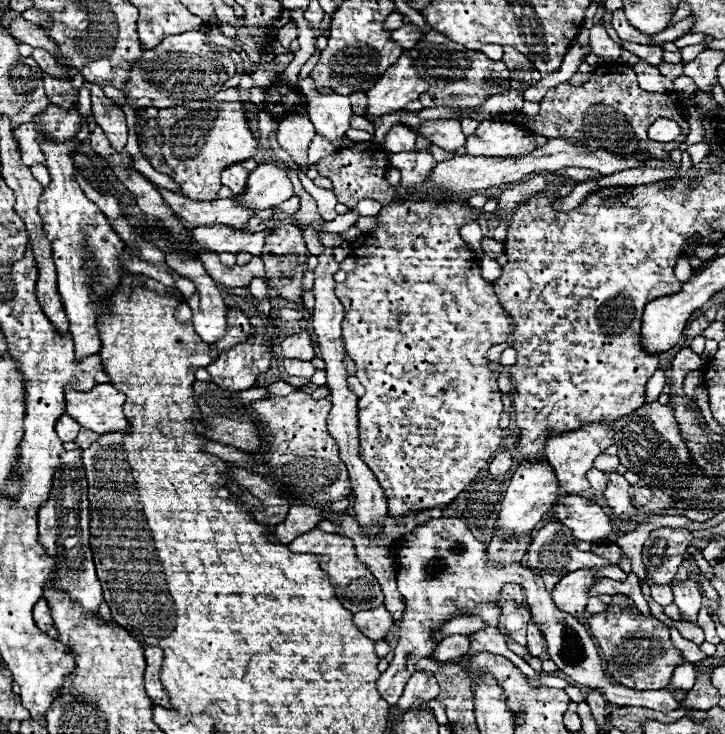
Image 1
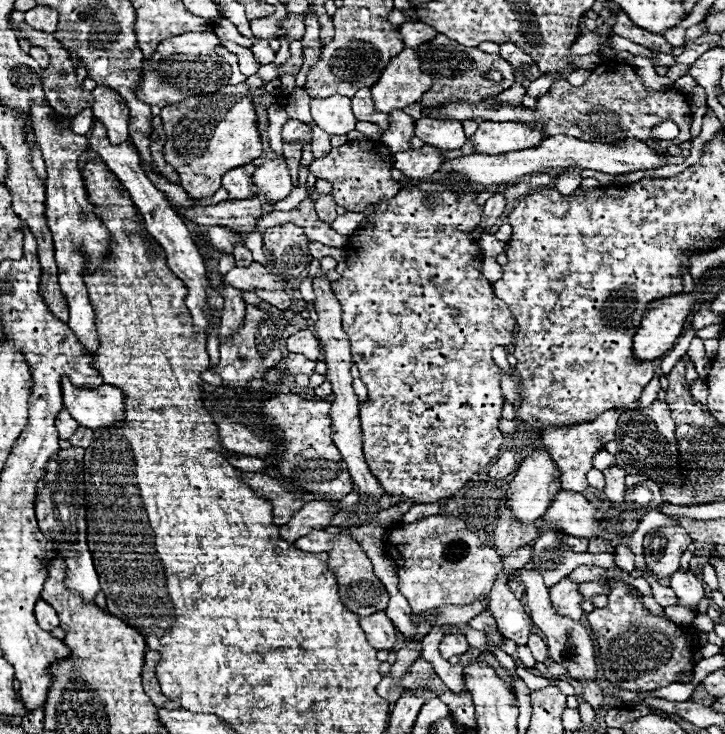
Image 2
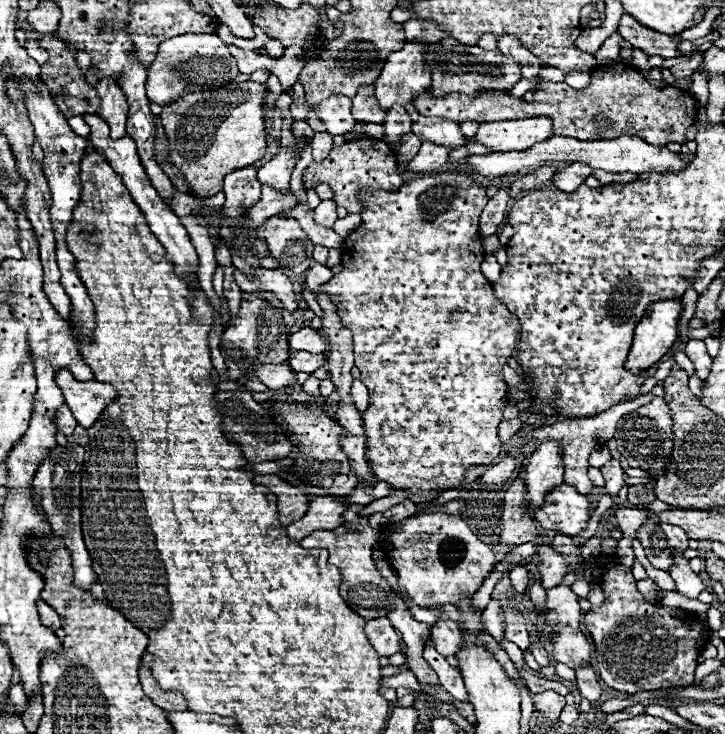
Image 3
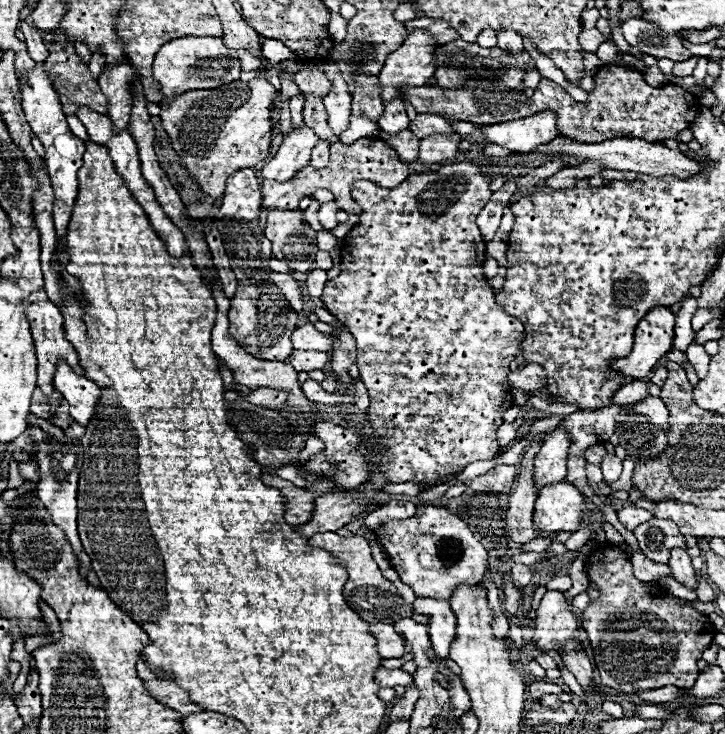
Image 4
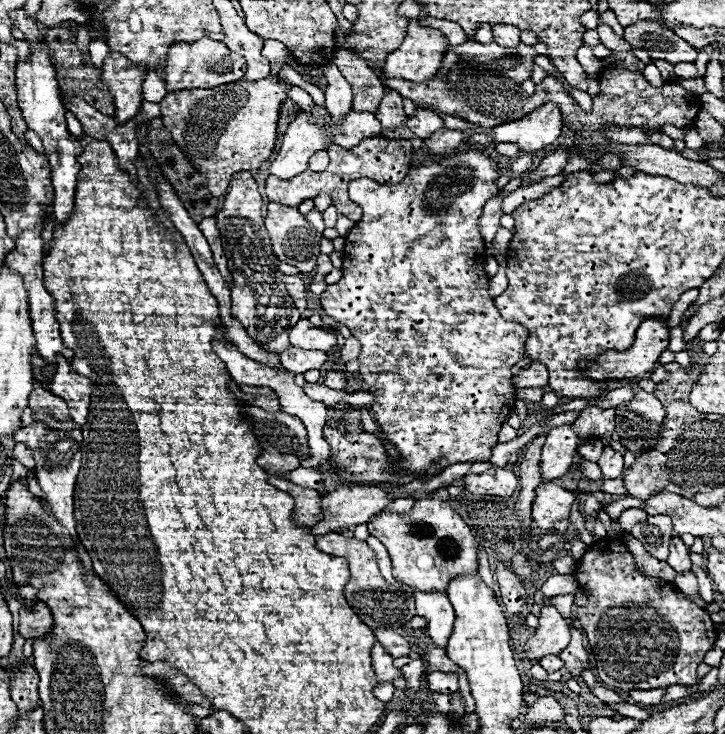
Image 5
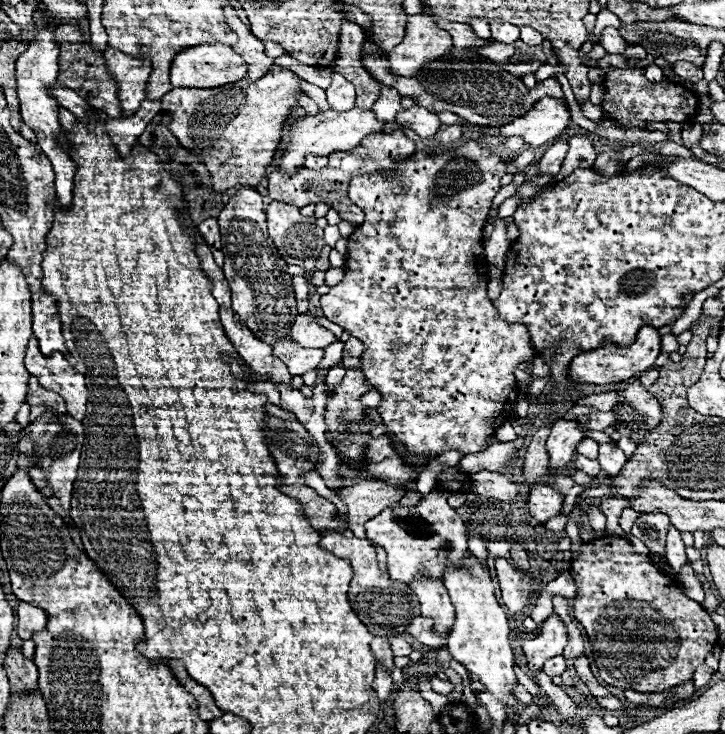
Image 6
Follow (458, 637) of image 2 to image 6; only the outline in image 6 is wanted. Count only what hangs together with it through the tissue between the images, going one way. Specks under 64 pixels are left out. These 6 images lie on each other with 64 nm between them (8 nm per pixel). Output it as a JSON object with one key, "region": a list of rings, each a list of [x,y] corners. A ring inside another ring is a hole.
{"region":[[[416,580],[410,588],[420,600],[420,614],[434,620],[434,632],[440,636],[448,634],[454,624],[454,606],[444,584],[438,580]]]}

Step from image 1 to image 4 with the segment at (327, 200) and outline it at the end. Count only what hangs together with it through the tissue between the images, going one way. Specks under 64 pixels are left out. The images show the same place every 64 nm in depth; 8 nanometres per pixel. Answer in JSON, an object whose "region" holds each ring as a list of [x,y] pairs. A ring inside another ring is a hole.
{"region":[[[326,202],[326,204],[320,206],[320,210],[318,210],[318,220],[320,220],[320,224],[322,224],[326,230],[332,230],[332,228],[338,224],[336,212],[338,212],[338,208],[336,208],[334,202]]]}

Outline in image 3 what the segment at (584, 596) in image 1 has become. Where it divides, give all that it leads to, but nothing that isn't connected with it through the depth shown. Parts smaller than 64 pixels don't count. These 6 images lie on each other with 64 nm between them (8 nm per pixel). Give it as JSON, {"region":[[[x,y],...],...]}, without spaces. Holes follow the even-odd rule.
{"region":[[[554,586],[546,590],[546,620],[548,624],[570,624],[570,626],[580,626],[580,606],[578,606],[578,596],[572,592],[570,586]]]}

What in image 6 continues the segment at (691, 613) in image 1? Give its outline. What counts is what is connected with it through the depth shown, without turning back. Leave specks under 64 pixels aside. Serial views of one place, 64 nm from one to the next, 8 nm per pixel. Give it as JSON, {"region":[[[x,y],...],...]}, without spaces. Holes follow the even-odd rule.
{"region":[[[670,526],[670,532],[668,532],[668,540],[666,540],[666,562],[678,572],[682,566],[688,564],[688,558],[686,558],[686,552],[684,552],[684,542],[680,538],[680,532]]]}

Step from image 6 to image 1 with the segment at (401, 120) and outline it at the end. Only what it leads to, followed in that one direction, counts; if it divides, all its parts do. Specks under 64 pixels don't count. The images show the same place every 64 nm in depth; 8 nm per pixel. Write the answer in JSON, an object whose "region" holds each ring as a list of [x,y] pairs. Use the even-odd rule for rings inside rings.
{"region":[[[434,120],[420,126],[420,136],[428,138],[432,144],[446,152],[454,152],[466,144],[466,136],[460,130],[458,120]]]}

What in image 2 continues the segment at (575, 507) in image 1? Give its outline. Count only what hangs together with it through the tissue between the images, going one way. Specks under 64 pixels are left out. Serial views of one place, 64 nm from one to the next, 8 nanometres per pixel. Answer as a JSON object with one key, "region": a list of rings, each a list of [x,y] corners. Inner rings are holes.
{"region":[[[560,490],[542,520],[564,534],[576,538],[594,538],[606,530],[604,520],[596,520],[596,510],[598,508],[582,494]]]}

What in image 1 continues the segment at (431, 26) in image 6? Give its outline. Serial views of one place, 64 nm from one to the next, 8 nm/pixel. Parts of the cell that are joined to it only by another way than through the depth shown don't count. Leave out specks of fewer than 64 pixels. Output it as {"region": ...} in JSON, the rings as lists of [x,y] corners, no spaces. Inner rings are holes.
{"region":[[[402,54],[398,62],[384,72],[384,76],[366,92],[366,112],[364,118],[374,122],[384,114],[402,110],[410,100],[416,100],[428,90],[428,82],[416,74],[410,56]]]}

